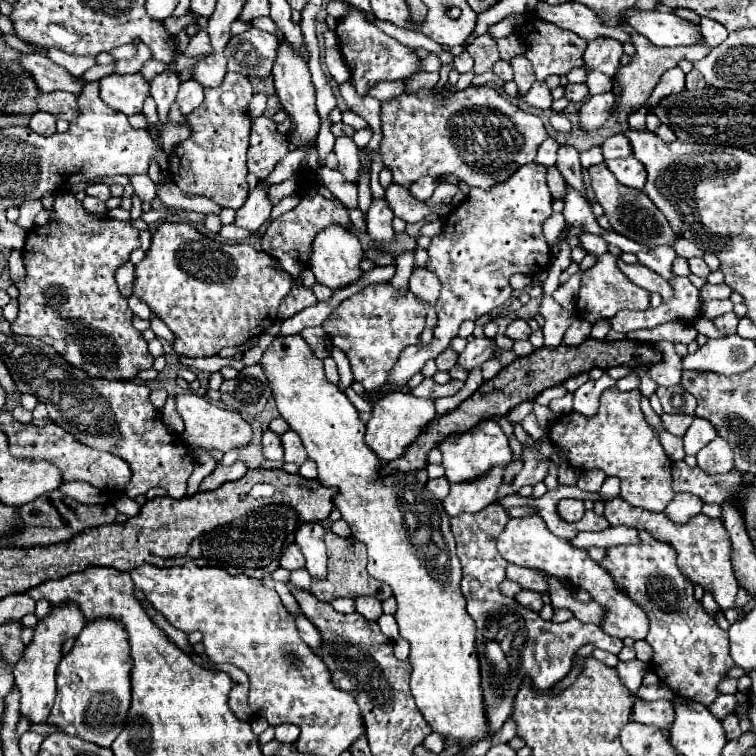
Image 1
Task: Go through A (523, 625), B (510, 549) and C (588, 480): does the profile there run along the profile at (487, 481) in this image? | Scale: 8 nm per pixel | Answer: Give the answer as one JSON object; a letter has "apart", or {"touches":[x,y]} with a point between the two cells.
{"A":{"touches":[475,511]},"B":"apart","C":"apart"}

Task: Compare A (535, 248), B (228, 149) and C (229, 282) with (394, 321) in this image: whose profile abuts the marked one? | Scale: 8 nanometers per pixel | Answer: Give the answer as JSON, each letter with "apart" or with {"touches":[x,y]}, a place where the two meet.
{"A":{"touches":[392,367]},"B":"apart","C":"apart"}

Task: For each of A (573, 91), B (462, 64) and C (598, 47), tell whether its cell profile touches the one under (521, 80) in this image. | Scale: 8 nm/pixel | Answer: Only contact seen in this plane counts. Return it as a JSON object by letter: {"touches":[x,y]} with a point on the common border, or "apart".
{"A":"apart","B":"apart","C":"apart"}

